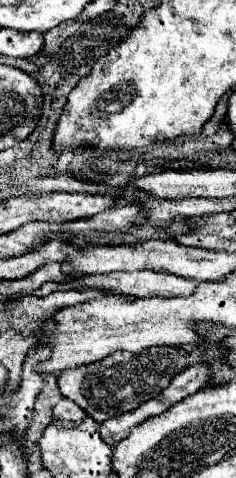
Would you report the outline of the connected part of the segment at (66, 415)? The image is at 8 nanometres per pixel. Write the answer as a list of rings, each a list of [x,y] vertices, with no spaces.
[[[61,399],[61,401],[53,407],[53,417],[59,419],[59,421],[81,423],[81,421],[85,421],[89,415],[87,415],[77,403],[71,403],[69,399]]]

